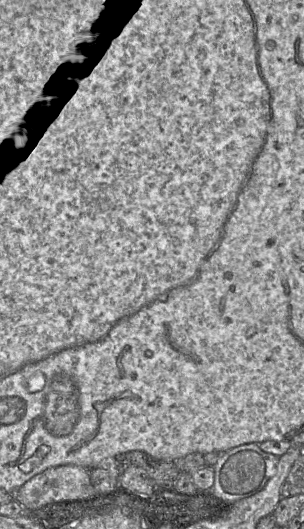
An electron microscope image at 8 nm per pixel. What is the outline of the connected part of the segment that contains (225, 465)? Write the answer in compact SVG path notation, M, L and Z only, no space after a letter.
M249 443L234 447L213 465L214 484L208 491L228 503L234 503L260 491L277 472L279 457L261 450L258 444Z

